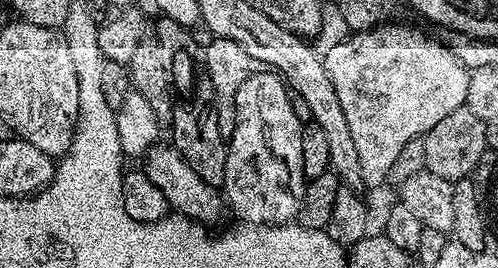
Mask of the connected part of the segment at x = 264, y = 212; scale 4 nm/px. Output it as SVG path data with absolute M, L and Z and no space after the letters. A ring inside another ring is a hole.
M244 83L231 101L232 110L241 111L241 123L233 127L233 136L224 148L225 181L223 195L228 206L241 211L240 218L251 223L291 223L298 218L304 195L295 195L291 185L291 167L277 161L277 148L271 137L270 124L260 109L260 91L249 91Z

